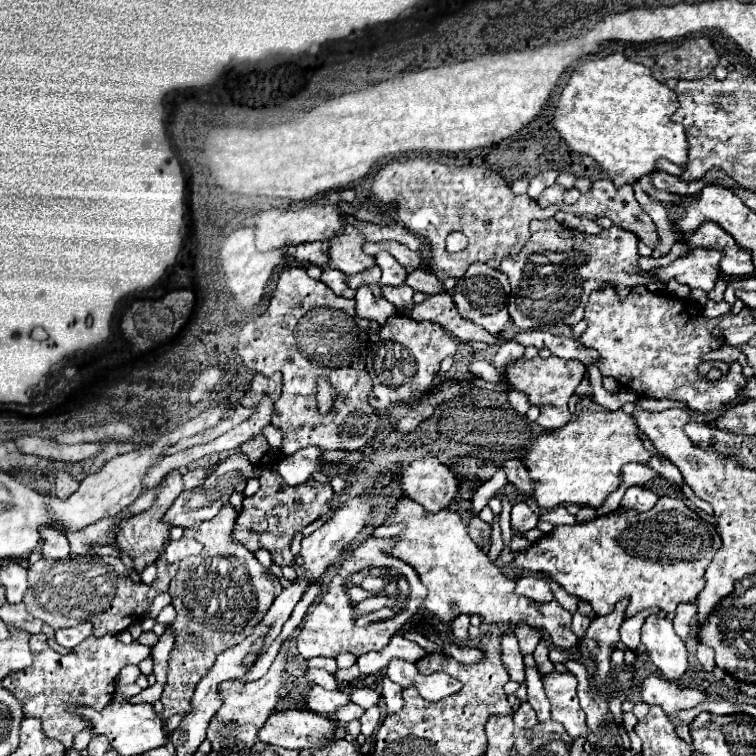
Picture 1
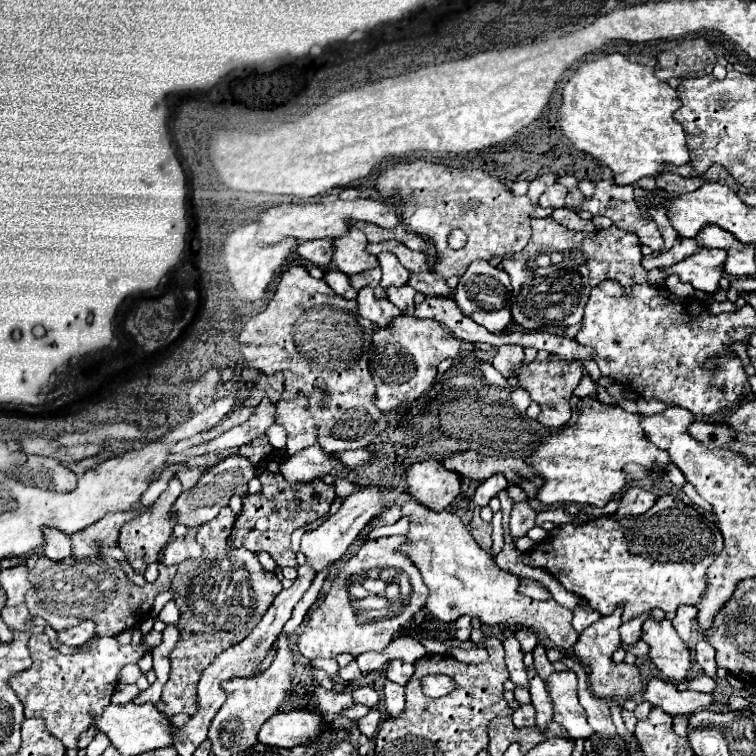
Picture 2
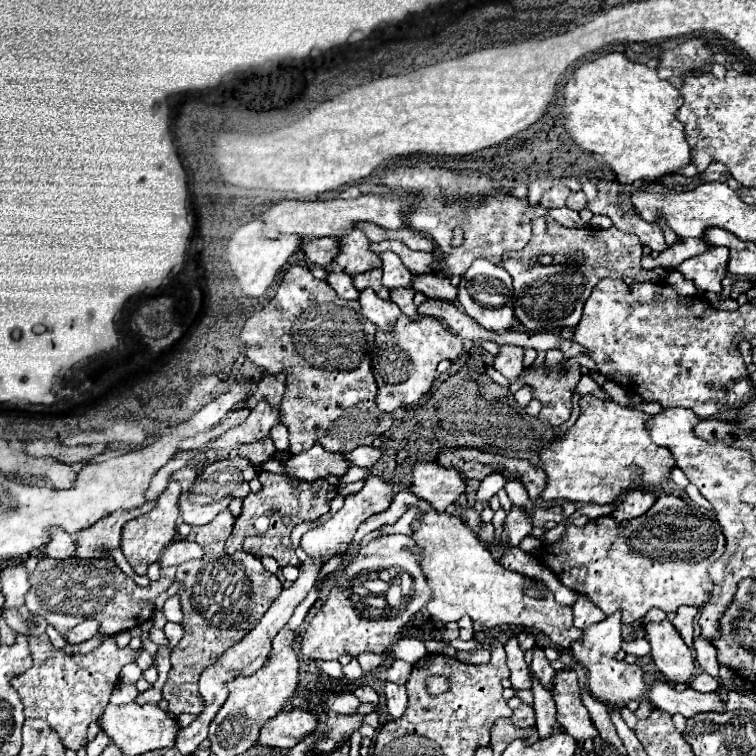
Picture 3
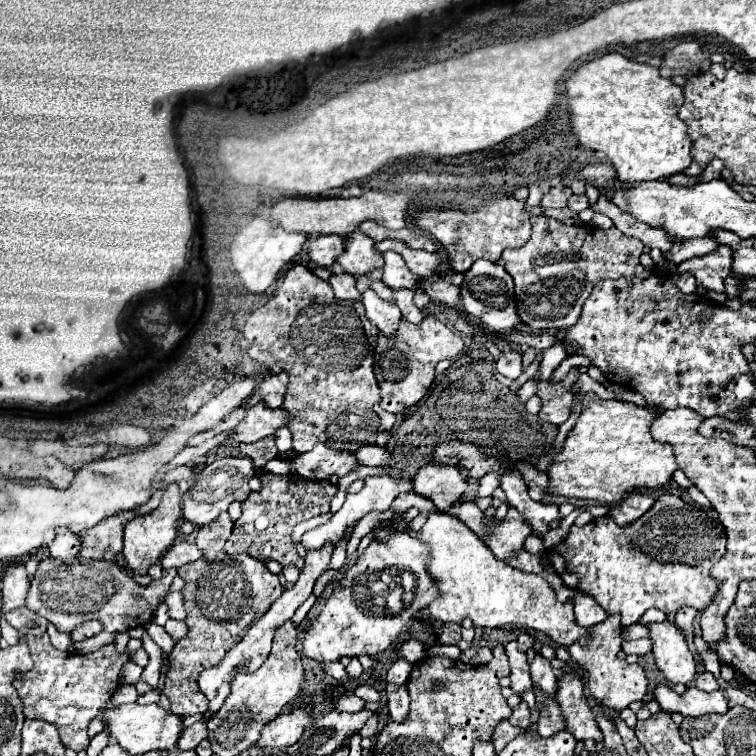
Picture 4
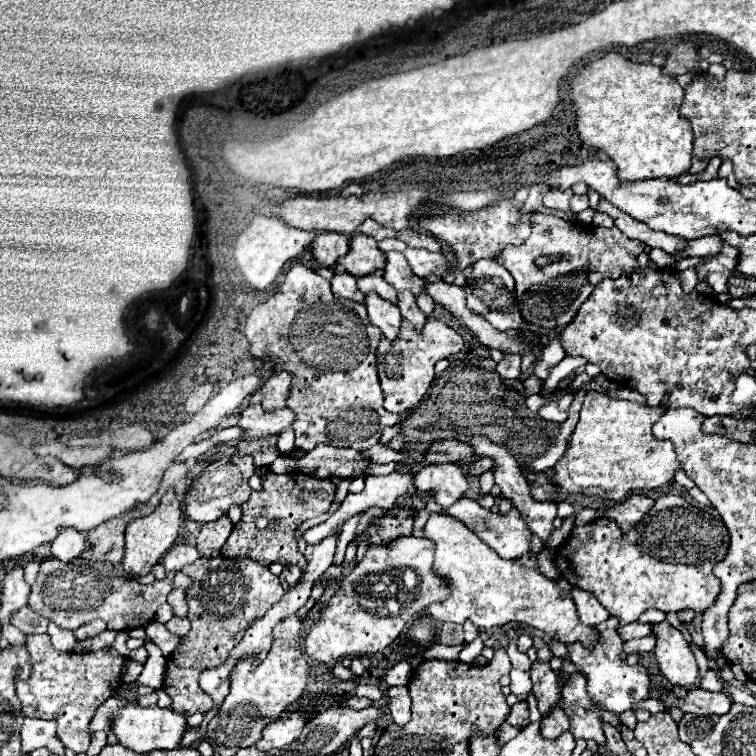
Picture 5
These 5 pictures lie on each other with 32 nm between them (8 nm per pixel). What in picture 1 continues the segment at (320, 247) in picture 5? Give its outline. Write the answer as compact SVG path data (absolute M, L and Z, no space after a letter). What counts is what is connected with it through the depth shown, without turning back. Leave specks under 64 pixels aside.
M306 242L306 244L298 244L294 250L294 258L300 262L310 262L316 264L320 268L324 268L330 260L328 256L328 248L330 242Z

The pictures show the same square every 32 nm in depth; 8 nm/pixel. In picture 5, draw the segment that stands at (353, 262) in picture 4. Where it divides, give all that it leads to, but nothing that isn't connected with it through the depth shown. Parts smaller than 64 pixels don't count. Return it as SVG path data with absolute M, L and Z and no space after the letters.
M356 234L352 238L352 248L346 256L338 260L348 274L360 278L366 274L372 274L380 268L386 266L386 256L378 250L378 242L372 240L370 236Z

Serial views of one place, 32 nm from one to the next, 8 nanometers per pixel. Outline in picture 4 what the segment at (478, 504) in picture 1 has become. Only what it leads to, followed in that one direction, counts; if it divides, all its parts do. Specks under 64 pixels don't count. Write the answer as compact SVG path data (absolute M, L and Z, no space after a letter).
M487 473L479 480L478 498L492 497L494 490L499 486L500 479L498 473Z

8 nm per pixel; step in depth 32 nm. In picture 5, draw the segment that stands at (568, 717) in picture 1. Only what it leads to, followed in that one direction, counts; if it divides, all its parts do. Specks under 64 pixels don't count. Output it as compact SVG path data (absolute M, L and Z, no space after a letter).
M582 674L570 676L566 684L562 686L562 708L572 718L572 734L574 738L584 740L596 740L598 744L606 744L604 736L604 724L610 724L620 730L620 720L608 712L590 702L590 696L586 692L586 680Z

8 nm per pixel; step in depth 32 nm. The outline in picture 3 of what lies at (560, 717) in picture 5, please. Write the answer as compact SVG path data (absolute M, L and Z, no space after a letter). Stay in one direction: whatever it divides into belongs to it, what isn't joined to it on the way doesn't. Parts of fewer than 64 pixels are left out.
M531 674L531 678L531 691L534 696L534 710L536 710L536 728L538 728L538 736L546 738L562 726L558 722L558 710L556 710L556 704L552 700L552 694L544 689L533 674Z

